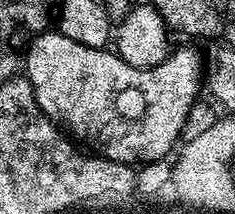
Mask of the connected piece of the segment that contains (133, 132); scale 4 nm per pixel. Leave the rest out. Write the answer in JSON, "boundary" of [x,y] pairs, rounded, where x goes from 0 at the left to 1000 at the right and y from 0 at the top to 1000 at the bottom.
{"boundary":[[[238,136],[145,159],[132,187],[140,206],[106,257],[98,346],[132,379],[132,416],[149,416],[149,472],[166,472],[166,509],[183,509],[200,551],[289,603],[315,654],[349,650],[383,668],[396,682],[383,692],[443,743],[553,771],[668,762],[706,738],[702,720],[719,701],[732,710],[757,682],[774,645],[770,607],[804,556],[804,514],[838,439],[864,425],[864,257],[855,276],[830,224],[770,220],[757,238],[749,224],[677,304],[579,313],[540,304],[540,285],[511,276],[477,234],[336,210],[336,192],[268,173],[268,154]]]}

